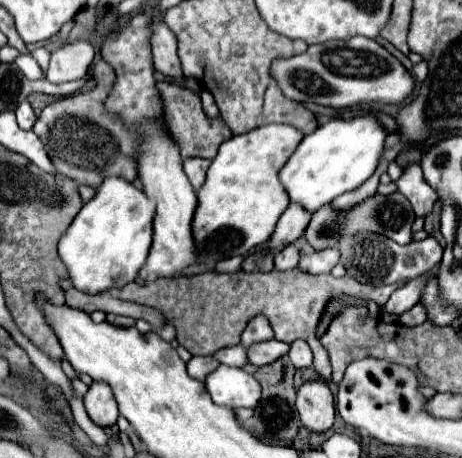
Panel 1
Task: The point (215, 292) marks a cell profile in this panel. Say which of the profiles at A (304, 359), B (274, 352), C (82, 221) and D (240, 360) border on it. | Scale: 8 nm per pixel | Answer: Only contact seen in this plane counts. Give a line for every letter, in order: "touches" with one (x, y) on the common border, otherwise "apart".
A: touches (308, 345)
B: touches (281, 340)
C: touches (121, 286)
D: touches (225, 346)

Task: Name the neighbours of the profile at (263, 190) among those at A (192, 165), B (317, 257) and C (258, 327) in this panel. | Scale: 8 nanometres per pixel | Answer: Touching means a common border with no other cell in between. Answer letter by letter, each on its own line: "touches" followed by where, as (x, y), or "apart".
A: touches (205, 176)
B: apart
C: apart

